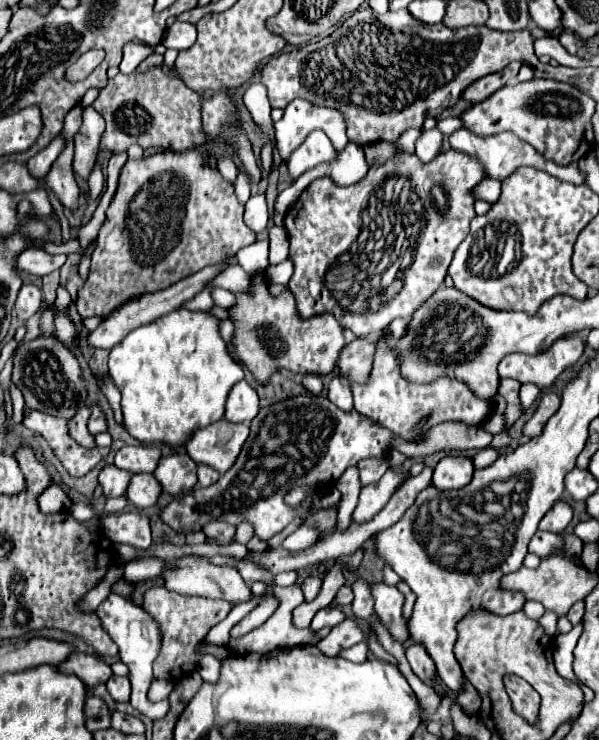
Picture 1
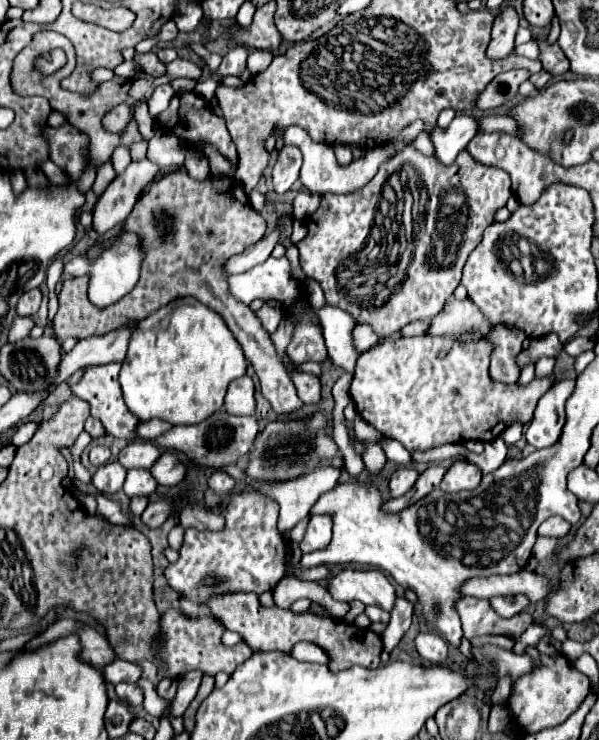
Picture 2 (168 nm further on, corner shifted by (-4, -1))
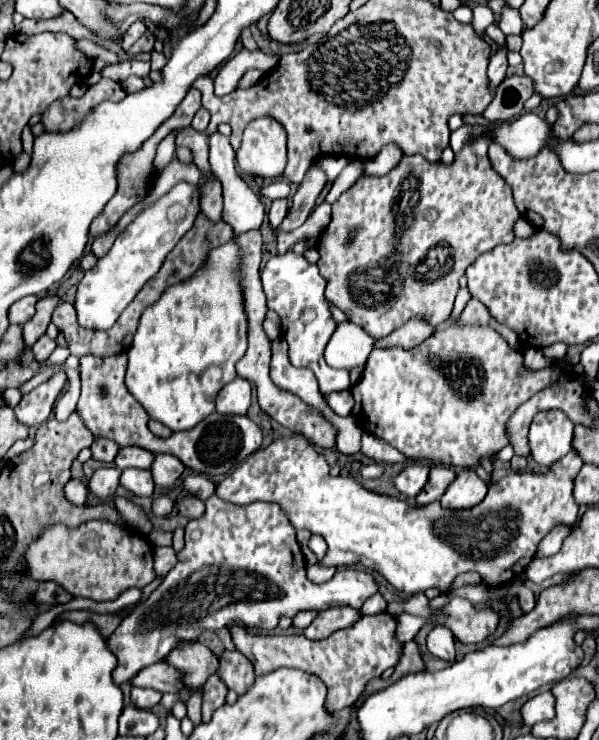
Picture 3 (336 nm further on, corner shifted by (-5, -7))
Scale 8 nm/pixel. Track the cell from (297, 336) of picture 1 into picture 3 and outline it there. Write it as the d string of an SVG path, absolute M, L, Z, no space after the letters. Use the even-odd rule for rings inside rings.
M421 316L405 322L401 328L397 328L395 332L391 332L389 336L385 336L383 340L379 340L375 346L385 348L385 346L401 346L401 348L413 348L417 344L421 344L425 338L429 338L433 334L433 326L427 320L421 320Z

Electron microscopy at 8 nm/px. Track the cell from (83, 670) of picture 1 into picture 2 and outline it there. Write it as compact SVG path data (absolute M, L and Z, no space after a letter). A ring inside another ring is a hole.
M112 660L108 662L108 666L102 666L102 676L106 682L110 684L118 684L118 682L128 682L128 684L136 684L136 680L140 678L140 666L126 662L126 660Z

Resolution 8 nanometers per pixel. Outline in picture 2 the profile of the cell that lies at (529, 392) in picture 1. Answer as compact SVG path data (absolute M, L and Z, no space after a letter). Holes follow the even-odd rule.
M540 358L536 362L536 376L538 378L548 378L554 368L554 358Z

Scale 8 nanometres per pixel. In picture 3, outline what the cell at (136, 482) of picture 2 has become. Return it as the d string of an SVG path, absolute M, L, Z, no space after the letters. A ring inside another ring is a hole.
M125 468L121 472L121 486L135 496L151 496L153 494L153 478L149 470L141 468Z

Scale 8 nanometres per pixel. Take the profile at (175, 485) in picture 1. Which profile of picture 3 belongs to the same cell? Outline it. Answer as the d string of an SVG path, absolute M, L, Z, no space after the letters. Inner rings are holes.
M157 454L151 464L151 474L157 486L171 486L183 474L183 470L185 466L181 460L171 454Z

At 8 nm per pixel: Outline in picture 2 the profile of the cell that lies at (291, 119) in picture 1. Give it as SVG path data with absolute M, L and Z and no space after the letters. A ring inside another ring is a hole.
M292 144L282 146L282 150L278 152L278 162L272 172L276 194L286 194L290 186L298 180L300 162L302 162L302 154L298 146L292 146Z

